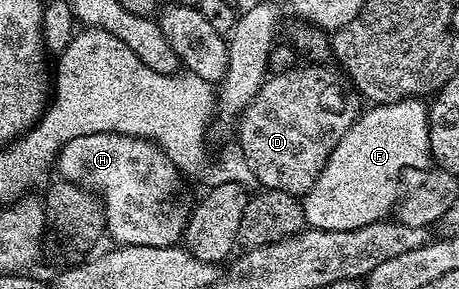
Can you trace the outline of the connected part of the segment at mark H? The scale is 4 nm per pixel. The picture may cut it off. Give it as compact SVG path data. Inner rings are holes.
M97 132L93 136L77 136L65 147L67 154L59 154L63 157L63 170L58 177L98 194L112 243L173 246L182 239L189 210L175 199L181 170L156 142L117 132Z

